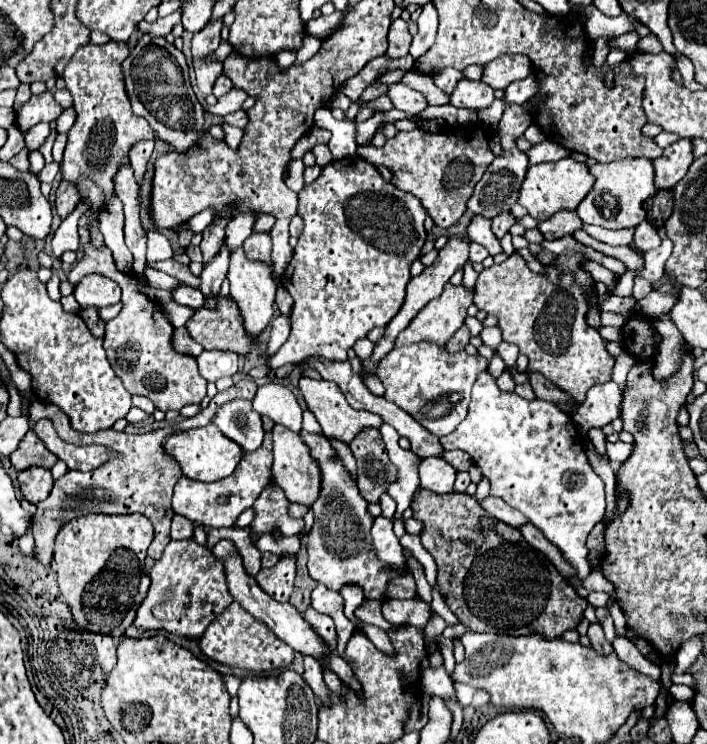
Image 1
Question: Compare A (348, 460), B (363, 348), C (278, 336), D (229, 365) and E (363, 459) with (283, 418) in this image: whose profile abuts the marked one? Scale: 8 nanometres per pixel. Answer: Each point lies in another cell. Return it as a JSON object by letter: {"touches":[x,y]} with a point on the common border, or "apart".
{"A":"apart","B":"apart","C":"apart","D":"apart","E":"apart"}

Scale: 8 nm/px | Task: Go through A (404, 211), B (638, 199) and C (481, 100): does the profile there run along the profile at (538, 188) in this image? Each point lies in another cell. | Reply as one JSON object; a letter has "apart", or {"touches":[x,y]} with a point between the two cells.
{"A":"apart","B":{"touches":[590,190]},"C":"apart"}

